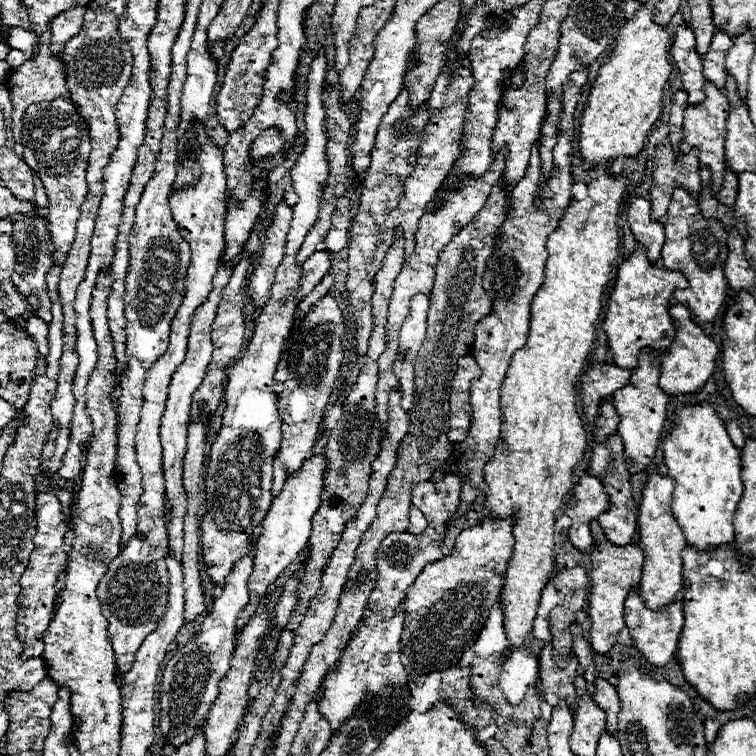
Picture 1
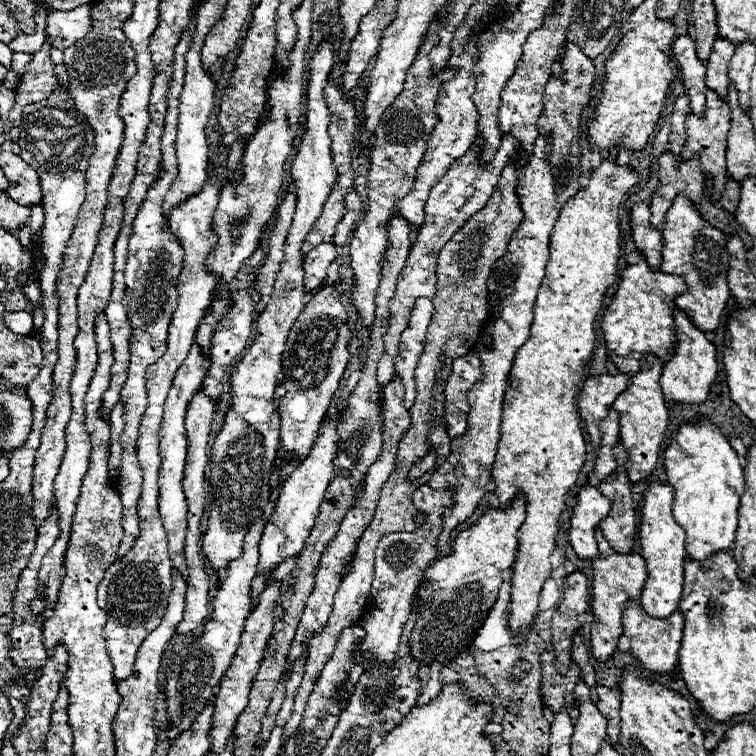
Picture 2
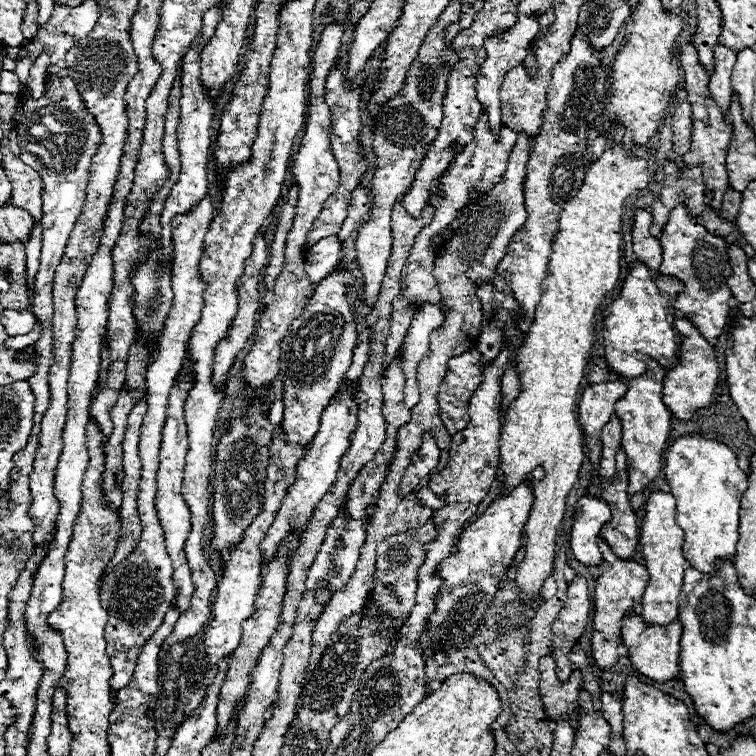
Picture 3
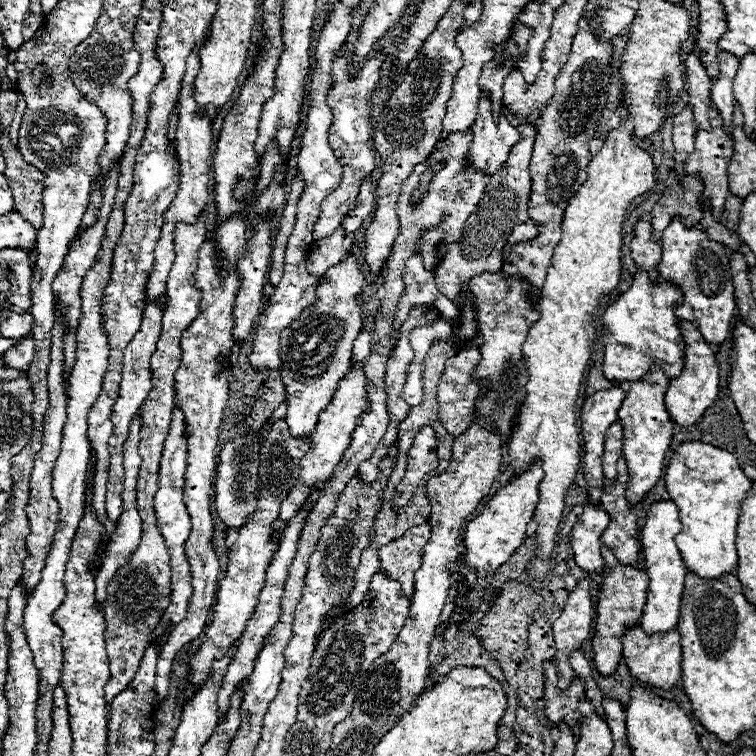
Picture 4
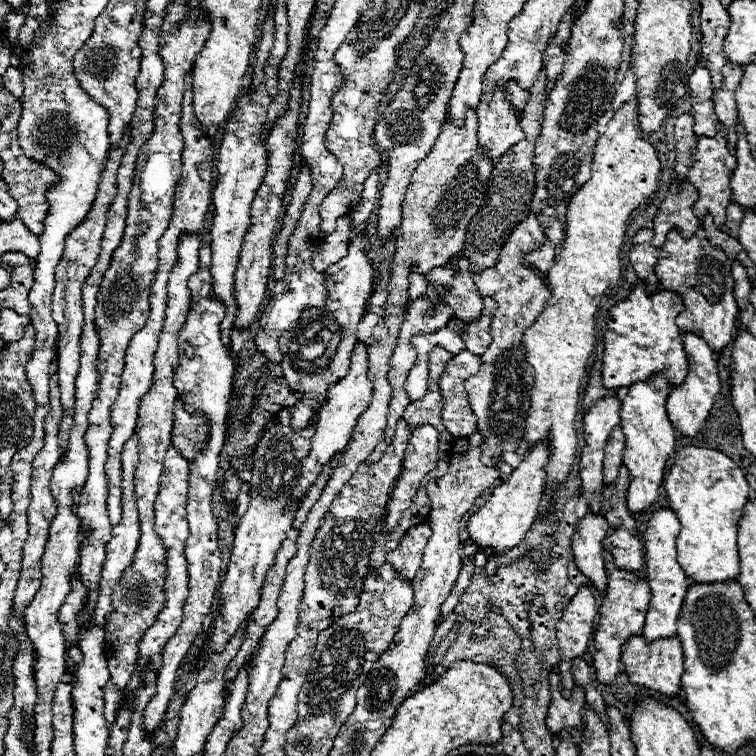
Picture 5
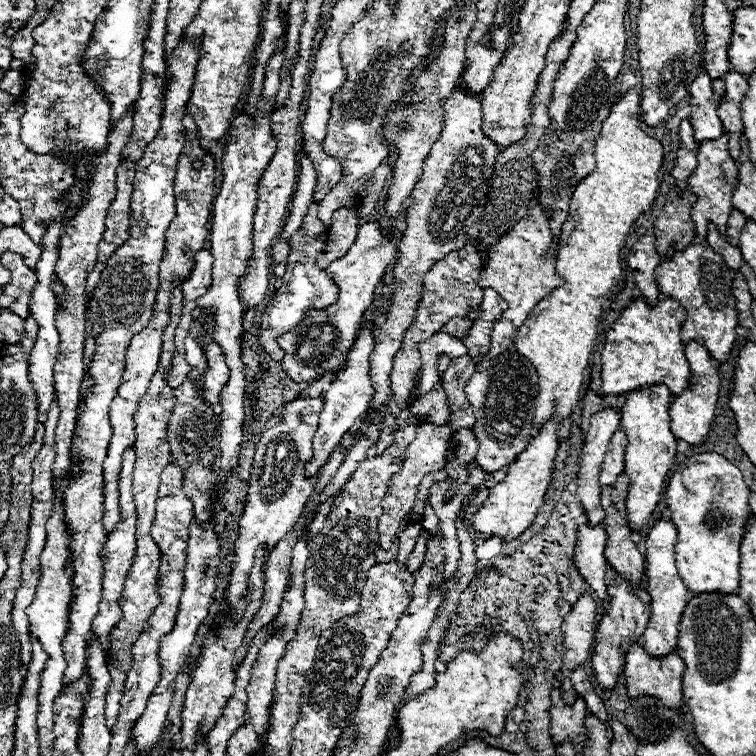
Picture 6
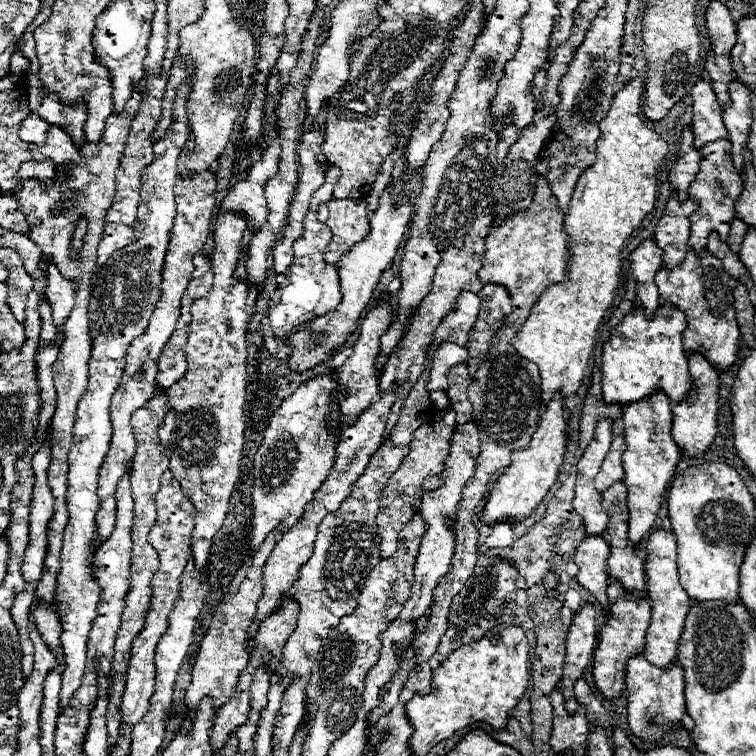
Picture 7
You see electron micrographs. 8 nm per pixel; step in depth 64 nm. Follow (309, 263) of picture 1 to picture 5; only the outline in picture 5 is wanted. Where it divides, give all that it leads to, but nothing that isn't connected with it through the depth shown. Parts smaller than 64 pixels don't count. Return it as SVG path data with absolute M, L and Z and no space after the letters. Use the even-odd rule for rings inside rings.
M340 216L336 230L330 236L322 238L322 244L318 244L314 258L312 258L312 266L318 272L324 272L330 264L338 262L340 258L346 256L348 252L348 244L350 244L350 236L352 236L352 216Z

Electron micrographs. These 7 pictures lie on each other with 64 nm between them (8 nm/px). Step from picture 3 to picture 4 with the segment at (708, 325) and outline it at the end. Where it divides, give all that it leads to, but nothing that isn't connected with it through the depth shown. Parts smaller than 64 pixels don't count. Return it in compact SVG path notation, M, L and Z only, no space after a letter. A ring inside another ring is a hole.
M680 218L672 220L662 234L662 260L658 264L658 274L662 280L676 284L684 296L684 302L676 308L676 320L692 322L708 344L716 346L728 338L736 308L728 262L730 258L724 244L708 240L708 236L698 228L684 228Z

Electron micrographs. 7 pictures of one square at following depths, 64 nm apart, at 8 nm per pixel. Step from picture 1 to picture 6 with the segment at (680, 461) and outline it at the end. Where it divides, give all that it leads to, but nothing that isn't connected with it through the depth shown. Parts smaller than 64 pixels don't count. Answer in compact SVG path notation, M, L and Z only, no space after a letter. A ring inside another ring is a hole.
M698 454L690 456L686 466L676 470L666 488L666 504L670 508L670 516L674 526L678 528L678 542L676 542L676 564L682 582L694 594L710 594L710 592L738 592L740 580L740 544L744 536L746 522L750 520L750 490L744 484L742 472L724 456L720 454Z

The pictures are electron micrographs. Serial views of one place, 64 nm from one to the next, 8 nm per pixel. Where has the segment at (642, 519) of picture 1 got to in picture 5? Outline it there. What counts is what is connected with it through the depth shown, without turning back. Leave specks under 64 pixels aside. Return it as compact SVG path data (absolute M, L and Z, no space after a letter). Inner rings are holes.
M660 508L658 512L654 512L648 522L648 530L644 532L644 570L646 570L646 580L648 580L648 586L652 592L648 616L646 616L644 630L642 630L642 636L646 640L678 636L676 622L678 622L678 614L682 610L682 602L684 602L684 596L688 590L688 578L676 560L678 532L680 532L680 522L670 508Z

